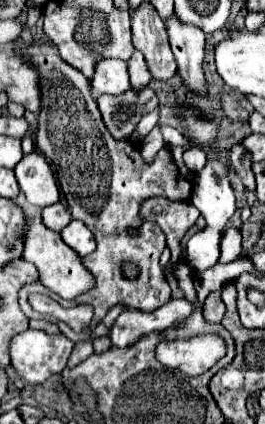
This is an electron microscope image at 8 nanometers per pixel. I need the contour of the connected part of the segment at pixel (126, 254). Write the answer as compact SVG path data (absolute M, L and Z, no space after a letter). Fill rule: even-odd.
M45 41L43 45L31 43L23 51L29 59L33 59L35 67L41 75L43 109L39 113L39 131L37 131L37 137L35 137L35 145L49 159L49 163L53 165L53 169L57 173L57 179L59 179L59 185L61 185L61 191L65 193L71 217L83 221L93 231L95 241L97 241L97 249L91 255L83 257L83 265L93 275L95 287L89 289L83 295L79 295L77 301L79 303L89 303L95 309L93 319L99 319L99 321L109 311L109 307L113 307L117 303L125 303L127 309L131 309L131 307L141 309L141 311L159 309L161 305L165 305L171 299L171 289L169 289L169 285L165 281L165 275L159 267L159 255L165 249L165 235L163 235L163 231L159 231L157 223L147 223L147 221L139 219L139 203L143 203L143 199L157 197L157 195L167 195L167 199L175 199L175 201L187 201L189 199L191 187L193 187L193 173L183 163L183 157L181 157L183 147L163 147L157 153L155 161L151 165L147 165L141 159L139 147L133 149L129 145L129 141L125 141L125 139L115 141L111 137L111 133L103 125L97 103L91 99L89 79L85 79L71 65L63 63L63 59L59 59L59 53L55 51L55 47L51 47ZM179 165L183 165L183 183L177 183ZM127 227L139 227L139 235L135 235L135 237L127 235L127 231L125 231ZM123 261L133 261L135 265L139 265L141 273L135 281L129 281L121 275L121 263Z

